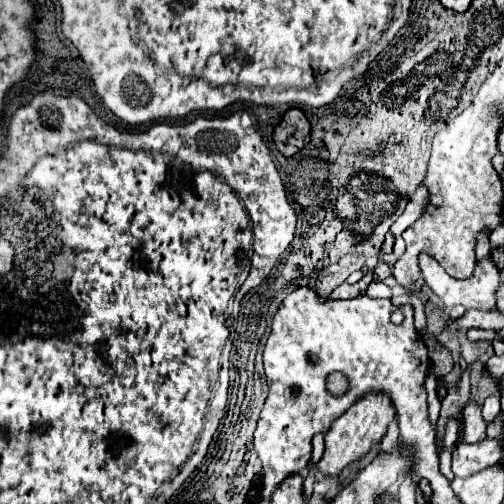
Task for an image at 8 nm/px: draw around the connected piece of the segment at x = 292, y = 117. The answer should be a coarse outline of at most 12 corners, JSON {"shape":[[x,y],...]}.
{"shape":[[288,109],[274,129],[284,157],[306,147],[310,123],[300,109]]}

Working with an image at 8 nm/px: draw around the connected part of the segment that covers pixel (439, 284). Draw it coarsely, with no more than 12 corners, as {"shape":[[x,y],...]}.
{"shape":[[482,259],[470,279],[426,279],[446,308],[492,309],[500,273]]}

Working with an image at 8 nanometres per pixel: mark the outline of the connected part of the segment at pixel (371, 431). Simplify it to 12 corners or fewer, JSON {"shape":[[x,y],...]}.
{"shape":[[364,395],[326,433],[316,469],[340,475],[380,443],[396,411]]}

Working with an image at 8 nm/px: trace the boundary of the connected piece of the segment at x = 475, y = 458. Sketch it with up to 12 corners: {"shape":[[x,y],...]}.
{"shape":[[500,439],[460,441],[456,477],[470,477],[502,459]]}

